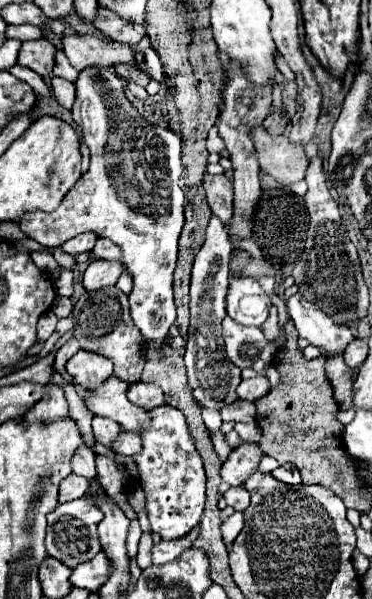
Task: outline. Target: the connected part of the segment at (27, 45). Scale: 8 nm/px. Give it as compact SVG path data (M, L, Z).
M50 39L24 41L20 55L18 55L18 63L36 71L38 75L46 77L46 75L52 75L56 51L58 51L58 47Z

